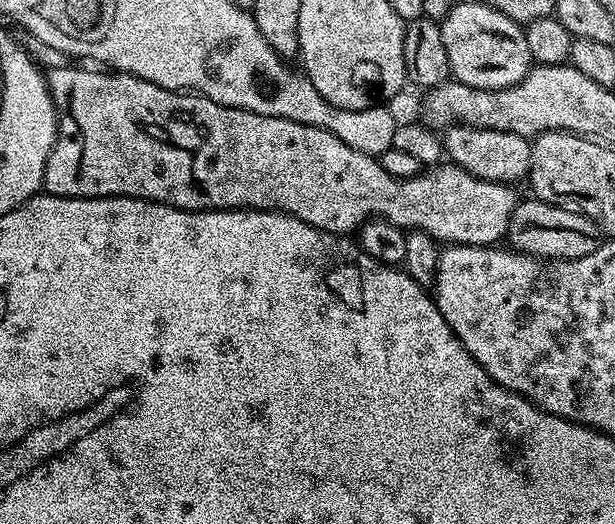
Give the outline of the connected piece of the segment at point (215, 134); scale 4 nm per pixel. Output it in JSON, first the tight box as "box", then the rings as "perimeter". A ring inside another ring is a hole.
{"box":[43,66,519,246],"perimeter":[[[72,66],[67,69],[48,69],[47,83],[49,85],[49,93],[53,99],[53,105],[57,108],[57,137],[55,138],[55,146],[51,150],[51,154],[47,158],[45,163],[45,182],[43,185],[44,191],[51,196],[74,196],[75,198],[99,198],[100,196],[130,196],[131,198],[143,198],[144,200],[150,200],[151,202],[159,202],[160,204],[166,204],[172,208],[182,208],[188,212],[204,212],[210,208],[258,208],[261,212],[286,212],[289,216],[299,218],[303,222],[307,222],[311,226],[315,226],[321,232],[333,232],[337,236],[345,236],[346,234],[353,234],[360,229],[361,225],[366,220],[372,220],[374,218],[380,218],[391,222],[396,228],[402,230],[416,230],[418,232],[425,232],[432,240],[440,242],[442,245],[448,246],[451,244],[466,244],[467,246],[493,246],[498,242],[506,239],[509,231],[509,223],[513,221],[513,211],[517,209],[519,203],[519,195],[517,196],[517,188],[511,184],[500,184],[499,182],[487,182],[483,178],[475,178],[467,170],[463,170],[458,164],[452,162],[441,162],[436,166],[430,167],[428,170],[420,171],[416,176],[411,177],[393,177],[387,172],[381,165],[380,159],[375,156],[368,156],[363,154],[359,150],[351,150],[351,146],[347,146],[347,142],[339,142],[339,138],[335,138],[335,134],[331,134],[327,130],[322,128],[316,128],[315,126],[307,126],[306,124],[300,124],[294,120],[288,120],[287,118],[279,118],[278,116],[264,116],[263,114],[255,114],[254,112],[248,112],[247,110],[239,110],[238,108],[232,108],[231,106],[219,106],[219,102],[211,102],[206,96],[199,96],[196,94],[190,94],[188,92],[172,92],[166,88],[160,88],[155,86],[151,82],[147,82],[143,78],[135,78],[131,74],[126,72],[118,72],[116,70],[97,70],[101,72],[92,72],[89,68],[78,68],[78,66]]]}

